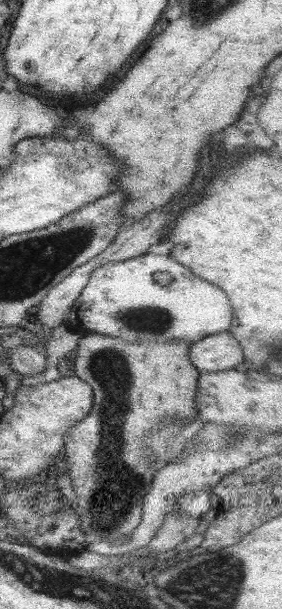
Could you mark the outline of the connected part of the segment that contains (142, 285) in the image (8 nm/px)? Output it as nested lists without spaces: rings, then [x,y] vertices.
[[[145,253],[123,261],[110,261],[93,269],[86,286],[73,302],[68,315],[69,328],[80,333],[104,335],[129,343],[181,339],[189,345],[205,337],[226,331],[231,323],[232,308],[222,289],[193,275],[171,257]]]

